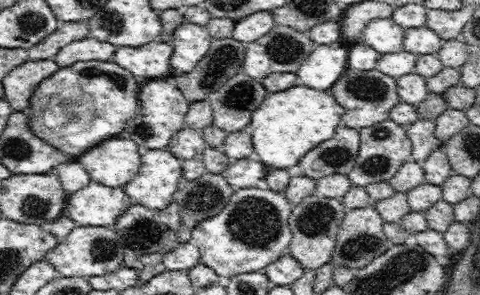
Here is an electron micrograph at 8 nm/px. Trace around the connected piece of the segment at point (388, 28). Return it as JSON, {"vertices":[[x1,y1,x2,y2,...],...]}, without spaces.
{"vertices":[[393,17,374,18,362,30,361,42,380,54,388,54,403,51,404,34,404,29,396,24]]}

